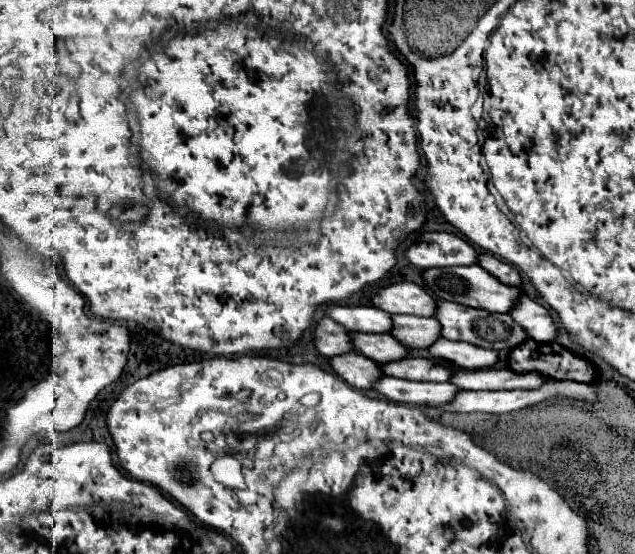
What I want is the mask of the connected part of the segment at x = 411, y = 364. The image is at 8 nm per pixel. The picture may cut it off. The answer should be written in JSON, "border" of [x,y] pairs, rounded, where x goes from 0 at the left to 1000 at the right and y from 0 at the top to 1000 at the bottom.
{"border":[[[636,644],[630,652],[614,652],[598,659],[602,673],[611,681],[643,684],[643,688],[706,688],[712,677],[709,662],[699,662],[680,648]]]}

